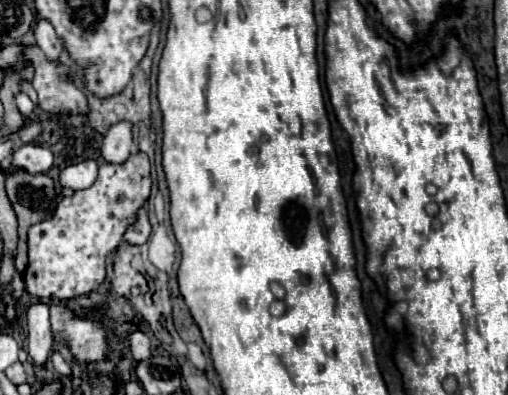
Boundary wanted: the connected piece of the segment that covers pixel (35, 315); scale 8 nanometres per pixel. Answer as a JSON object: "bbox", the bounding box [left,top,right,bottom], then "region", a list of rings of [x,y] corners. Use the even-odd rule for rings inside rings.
{"bbox":[27,304,53,368],"region":[[[33,304],[27,310],[27,322],[29,322],[29,338],[27,338],[27,354],[33,360],[33,366],[45,368],[53,336],[51,336],[51,324],[49,324],[49,304]]]}

